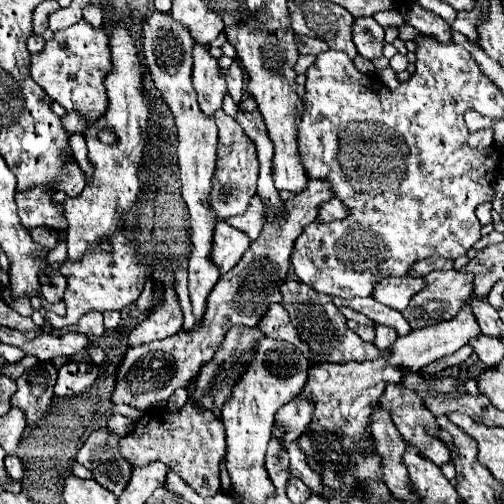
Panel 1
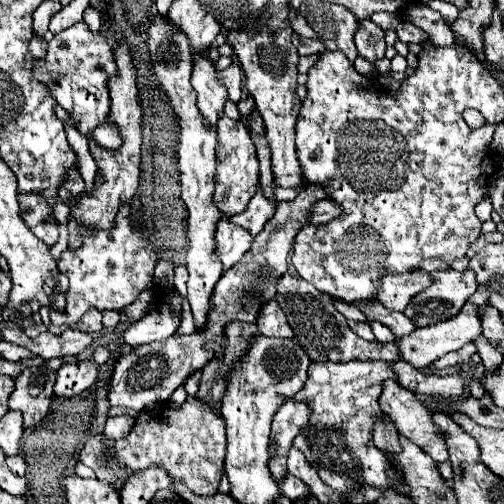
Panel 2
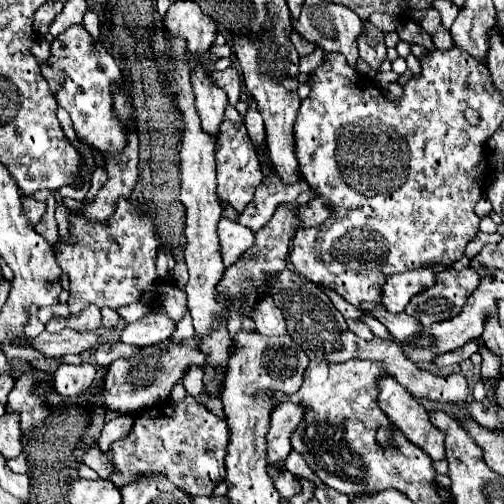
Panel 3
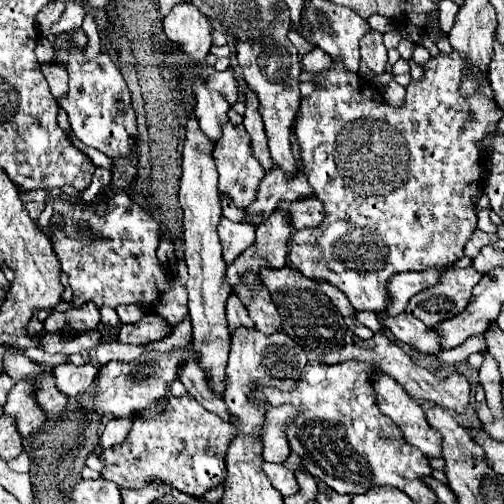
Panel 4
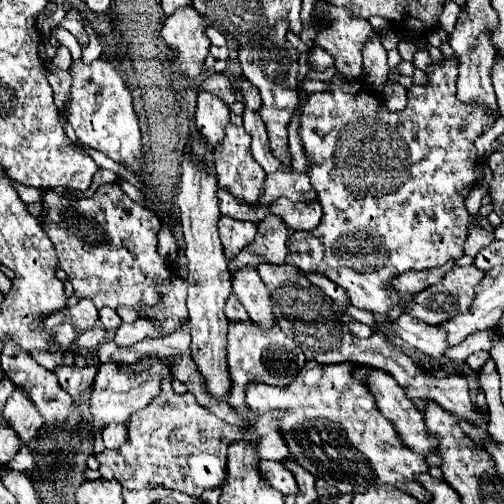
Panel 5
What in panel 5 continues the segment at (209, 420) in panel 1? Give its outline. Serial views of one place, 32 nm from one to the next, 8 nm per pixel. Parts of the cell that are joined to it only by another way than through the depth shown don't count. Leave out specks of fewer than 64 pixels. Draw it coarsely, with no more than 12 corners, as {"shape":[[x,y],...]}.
{"shape":[[162,380],[130,416],[126,444],[96,454],[128,490],[200,498],[222,486],[228,446],[290,452],[264,414],[226,424]]}

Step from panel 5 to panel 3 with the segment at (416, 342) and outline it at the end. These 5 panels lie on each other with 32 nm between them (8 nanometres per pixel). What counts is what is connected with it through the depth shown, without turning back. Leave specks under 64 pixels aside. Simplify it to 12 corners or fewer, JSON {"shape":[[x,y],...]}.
{"shape":[[372,310],[396,342],[418,336],[422,324],[406,312]]}

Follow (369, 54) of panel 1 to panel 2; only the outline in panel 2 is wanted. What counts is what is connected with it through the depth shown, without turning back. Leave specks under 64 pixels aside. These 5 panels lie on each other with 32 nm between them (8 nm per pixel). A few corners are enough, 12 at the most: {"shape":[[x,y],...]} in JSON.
{"shape":[[360,20],[354,36],[358,54],[376,64],[384,58],[384,32]]}

